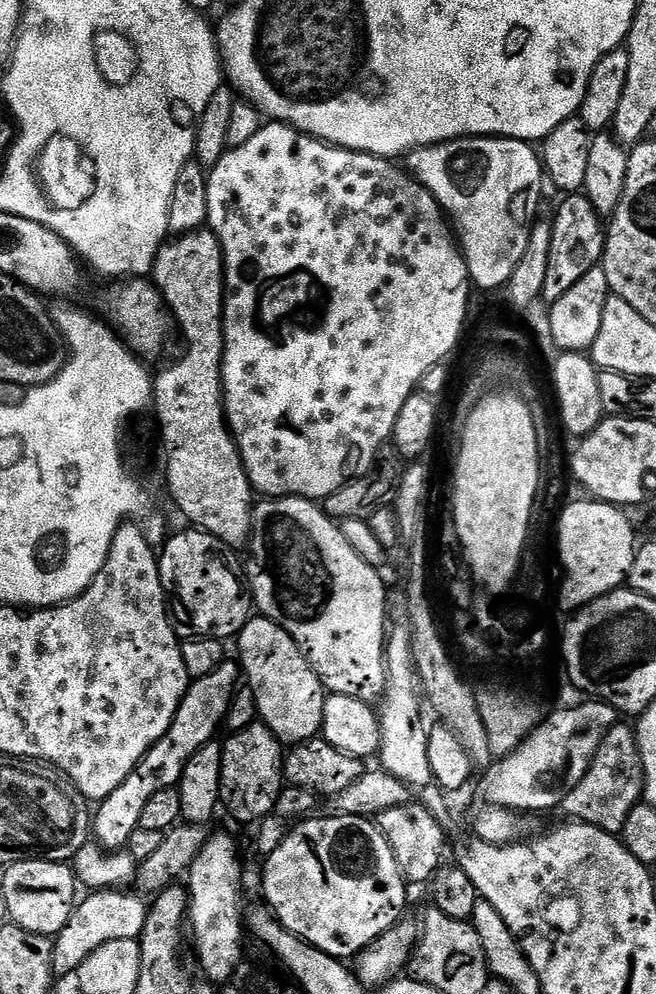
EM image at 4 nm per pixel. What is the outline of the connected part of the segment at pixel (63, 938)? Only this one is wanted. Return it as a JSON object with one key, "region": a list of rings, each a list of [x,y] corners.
{"region":[[[96,890],[75,905],[70,922],[55,937],[52,946],[52,970],[57,977],[71,977],[98,950],[98,946],[106,946],[106,942],[119,940],[139,940],[142,930],[148,921],[149,905],[143,904],[128,890]]]}

